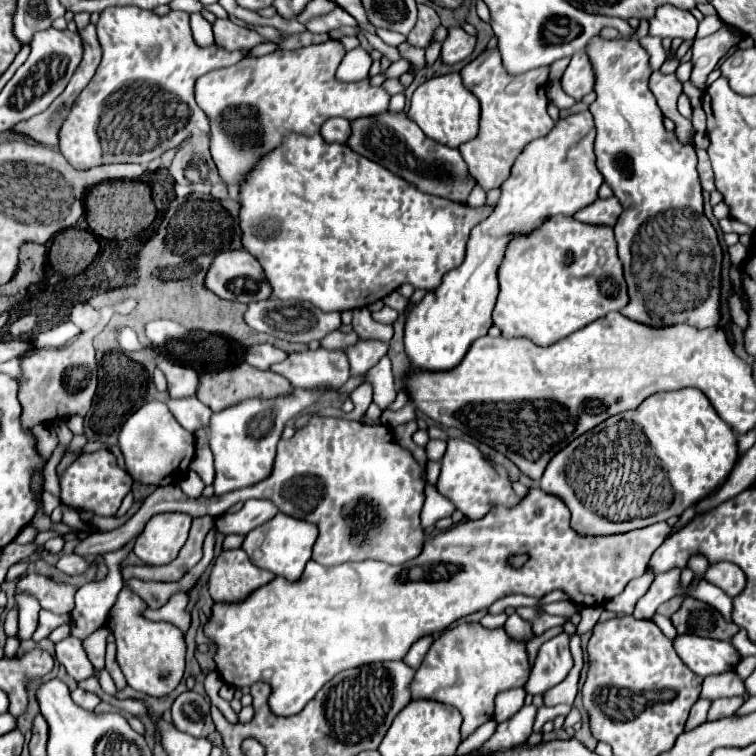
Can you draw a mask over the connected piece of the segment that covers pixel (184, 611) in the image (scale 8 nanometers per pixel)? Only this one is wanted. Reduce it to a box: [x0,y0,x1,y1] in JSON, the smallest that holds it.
[144,592,190,634]

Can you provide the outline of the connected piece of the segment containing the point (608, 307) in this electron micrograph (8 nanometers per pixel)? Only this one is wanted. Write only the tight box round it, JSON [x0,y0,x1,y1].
[492,214,628,346]

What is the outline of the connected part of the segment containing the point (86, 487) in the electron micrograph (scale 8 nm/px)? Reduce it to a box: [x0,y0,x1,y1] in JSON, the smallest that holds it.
[60,450,132,516]

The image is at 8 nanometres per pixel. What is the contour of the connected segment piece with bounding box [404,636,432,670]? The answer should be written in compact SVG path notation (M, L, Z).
M426 636L426 638L420 638L410 650L408 650L408 654L404 656L404 660L406 660L406 664L410 666L410 668L418 668L420 664L422 664L422 658L424 658L424 654L428 652L428 648L430 648L430 644L432 644L432 636Z

